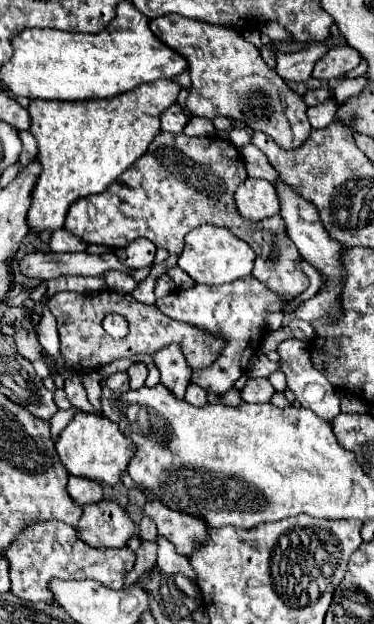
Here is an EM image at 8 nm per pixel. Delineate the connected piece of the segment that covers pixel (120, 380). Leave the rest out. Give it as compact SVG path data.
M120 371L120 373L114 373L106 379L106 385L116 391L116 393L126 393L130 387L128 387L128 373L126 371Z

